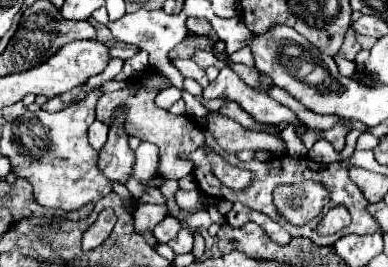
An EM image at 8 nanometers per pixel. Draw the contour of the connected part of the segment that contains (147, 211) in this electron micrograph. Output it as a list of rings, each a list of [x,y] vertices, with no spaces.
[[[139,203],[137,205],[137,211],[133,213],[133,219],[135,219],[135,229],[143,235],[143,229],[151,229],[163,221],[163,217],[167,217],[167,207],[165,205],[145,205],[145,203]]]

